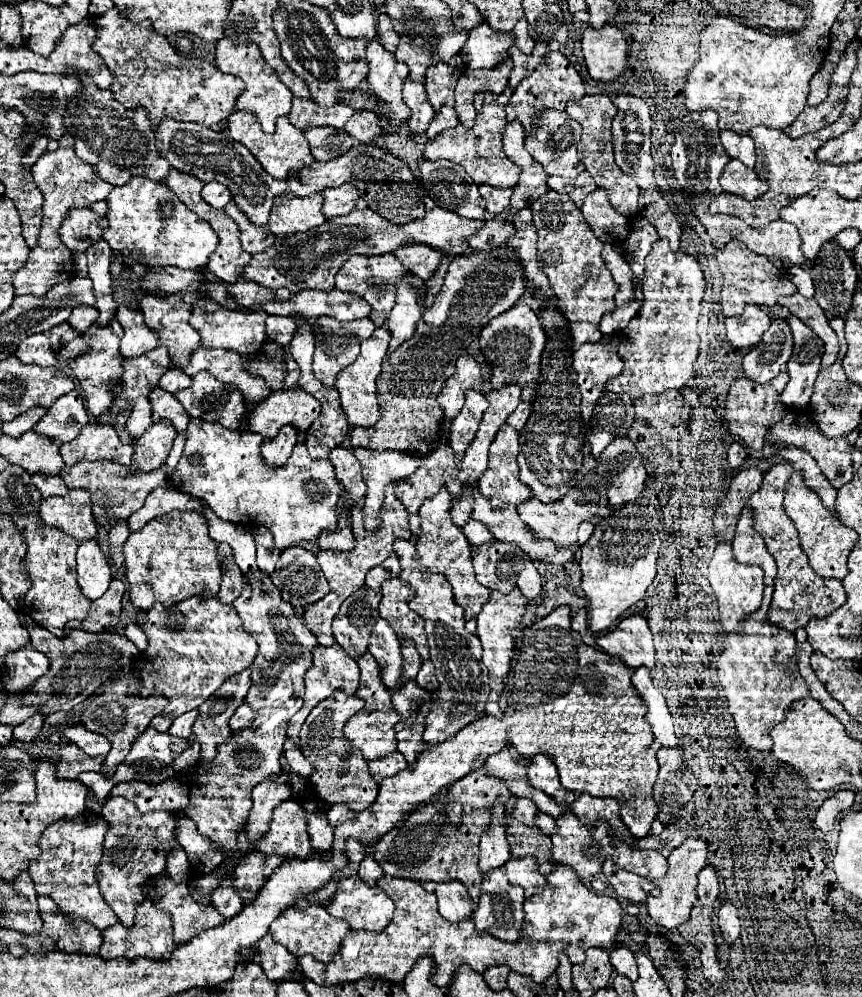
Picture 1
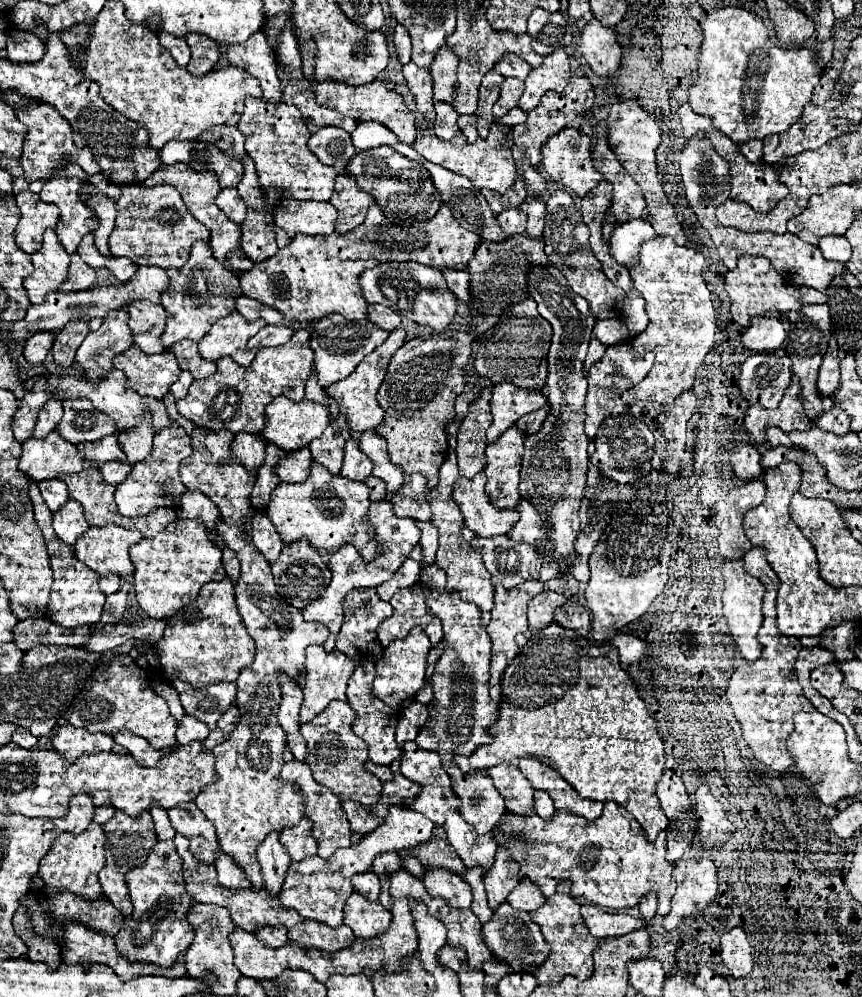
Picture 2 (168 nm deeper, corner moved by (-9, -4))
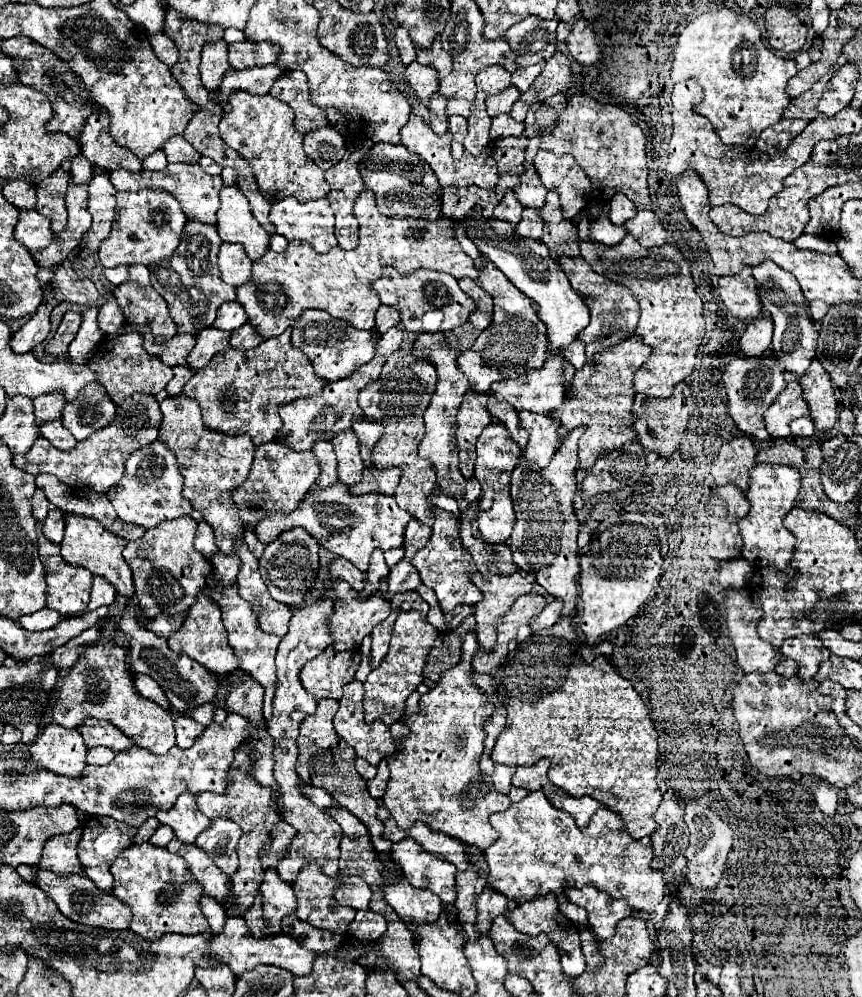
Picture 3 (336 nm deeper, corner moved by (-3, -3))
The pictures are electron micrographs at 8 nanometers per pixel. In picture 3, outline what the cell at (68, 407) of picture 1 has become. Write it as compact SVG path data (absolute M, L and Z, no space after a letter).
M90 383L80 391L80 399L66 403L62 411L62 425L78 439L86 439L98 429L110 425L116 415L116 405L110 401L102 383Z

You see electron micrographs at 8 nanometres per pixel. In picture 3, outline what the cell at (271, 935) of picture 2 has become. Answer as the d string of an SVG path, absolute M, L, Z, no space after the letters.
M260 891L256 893L256 899L254 899L252 907L246 911L244 919L246 919L246 927L250 929L250 933L256 935L256 939L260 939L260 937L262 937L262 929L264 929L264 919L262 919L262 895L260 895Z

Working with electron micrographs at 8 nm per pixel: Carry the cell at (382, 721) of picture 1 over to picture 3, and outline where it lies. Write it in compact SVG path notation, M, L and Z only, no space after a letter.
M352 681L344 687L344 695L338 701L340 709L334 715L334 731L350 747L354 747L358 757L376 767L384 757L394 753L394 741L384 723L382 727L370 727L364 721L360 697L364 697L364 687L360 681Z

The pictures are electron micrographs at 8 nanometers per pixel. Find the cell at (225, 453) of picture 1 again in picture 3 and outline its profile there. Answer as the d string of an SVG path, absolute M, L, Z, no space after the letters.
M336 483L328 489L310 489L308 495L298 503L298 507L292 513L288 515L274 513L268 519L260 521L256 527L256 535L258 541L272 543L282 531L304 527L324 549L352 561L356 569L366 571L374 549L388 551L404 545L404 529L410 519L412 515L400 509L396 499L390 495L368 493L368 495L352 497L348 493L348 487L344 487L344 483Z

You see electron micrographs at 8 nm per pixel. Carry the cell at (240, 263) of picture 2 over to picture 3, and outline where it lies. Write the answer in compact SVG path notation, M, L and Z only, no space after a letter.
M222 243L218 253L218 269L222 281L226 281L232 287L240 287L248 283L252 275L252 261L248 259L240 243Z

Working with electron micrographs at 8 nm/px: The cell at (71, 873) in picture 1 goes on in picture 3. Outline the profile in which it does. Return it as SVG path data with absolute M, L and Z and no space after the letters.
M74 829L68 835L52 837L44 845L38 869L54 871L56 875L68 875L68 873L84 875L84 869L82 869L82 865L80 865L80 861L76 857L80 835L82 835L82 829Z

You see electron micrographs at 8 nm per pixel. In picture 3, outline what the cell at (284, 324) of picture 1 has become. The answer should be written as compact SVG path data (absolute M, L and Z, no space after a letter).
M248 323L244 327L238 327L236 331L232 331L232 337L230 337L230 345L236 347L236 349L252 349L252 347L256 347L262 341L264 339Z

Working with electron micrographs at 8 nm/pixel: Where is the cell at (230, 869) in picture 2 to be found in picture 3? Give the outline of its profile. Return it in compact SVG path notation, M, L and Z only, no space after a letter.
M214 819L206 831L202 831L196 839L196 845L204 849L210 857L214 857L214 863L226 873L234 875L238 869L238 855L236 855L236 843L240 839L242 831L240 827L230 819Z

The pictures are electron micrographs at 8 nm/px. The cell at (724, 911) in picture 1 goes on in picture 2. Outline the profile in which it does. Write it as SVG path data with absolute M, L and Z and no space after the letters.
M734 926L722 936L722 960L734 978L744 978L750 974L750 944L746 932Z

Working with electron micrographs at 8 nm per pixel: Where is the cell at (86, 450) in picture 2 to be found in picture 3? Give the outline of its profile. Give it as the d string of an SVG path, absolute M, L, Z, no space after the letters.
M60 419L52 423L40 423L40 435L46 437L56 449L72 449L76 445L76 439L68 429L64 429Z

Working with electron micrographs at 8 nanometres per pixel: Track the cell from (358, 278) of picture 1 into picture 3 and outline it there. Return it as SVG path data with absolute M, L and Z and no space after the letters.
M386 267L382 277L372 283L372 289L380 295L384 305L392 305L400 309L400 323L406 331L416 333L434 333L434 331L450 331L464 325L472 311L476 311L476 303L458 287L458 281L452 275L418 269L410 275L398 273L394 267Z

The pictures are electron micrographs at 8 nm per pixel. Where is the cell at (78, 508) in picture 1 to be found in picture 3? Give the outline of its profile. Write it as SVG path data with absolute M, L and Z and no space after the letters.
M50 507L48 517L44 519L42 525L42 535L50 539L52 543L60 543L64 537L64 513L58 507Z

